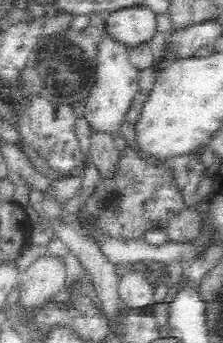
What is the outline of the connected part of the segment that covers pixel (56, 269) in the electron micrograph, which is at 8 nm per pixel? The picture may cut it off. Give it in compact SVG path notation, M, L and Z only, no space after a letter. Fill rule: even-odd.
M46 251L21 274L20 304L39 308L52 294L65 286L67 270L65 259Z

